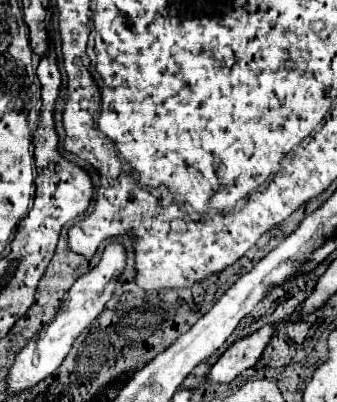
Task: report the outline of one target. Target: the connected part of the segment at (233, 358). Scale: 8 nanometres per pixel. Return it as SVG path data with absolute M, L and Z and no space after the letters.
M268 323L262 329L254 331L252 335L246 335L246 337L234 341L220 355L220 359L212 365L210 373L206 375L206 381L210 381L210 383L230 383L240 373L254 367L260 361L266 347L270 345L276 329L278 329L276 323Z

